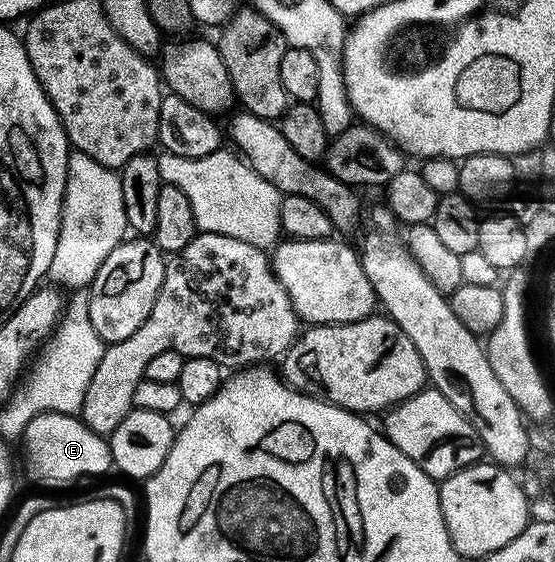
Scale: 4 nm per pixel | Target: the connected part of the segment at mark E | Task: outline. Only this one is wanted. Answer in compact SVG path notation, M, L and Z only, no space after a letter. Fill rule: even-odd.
M44 411L31 417L31 421L27 421L25 434L19 440L19 446L25 450L25 471L33 483L69 483L72 479L105 475L114 470L108 438L92 431L77 415Z

